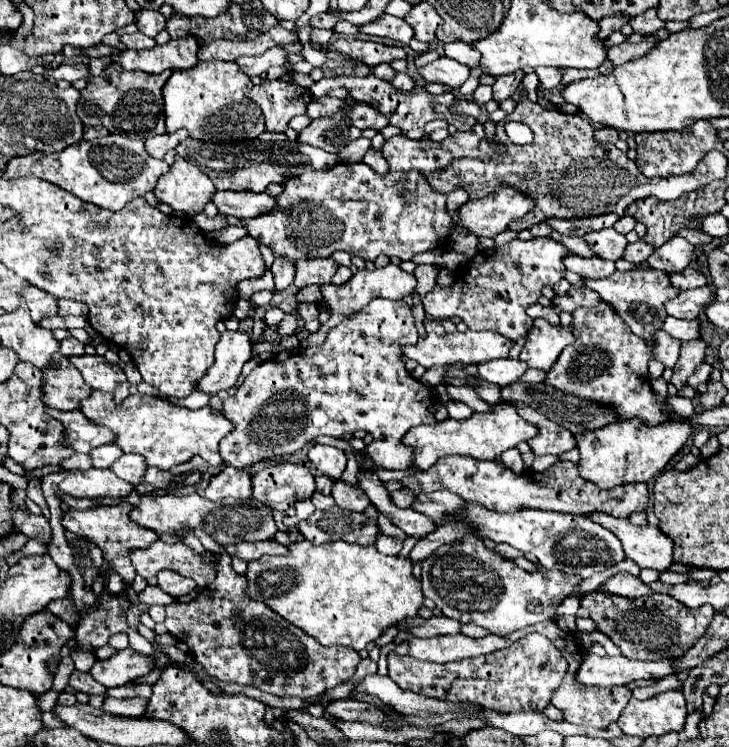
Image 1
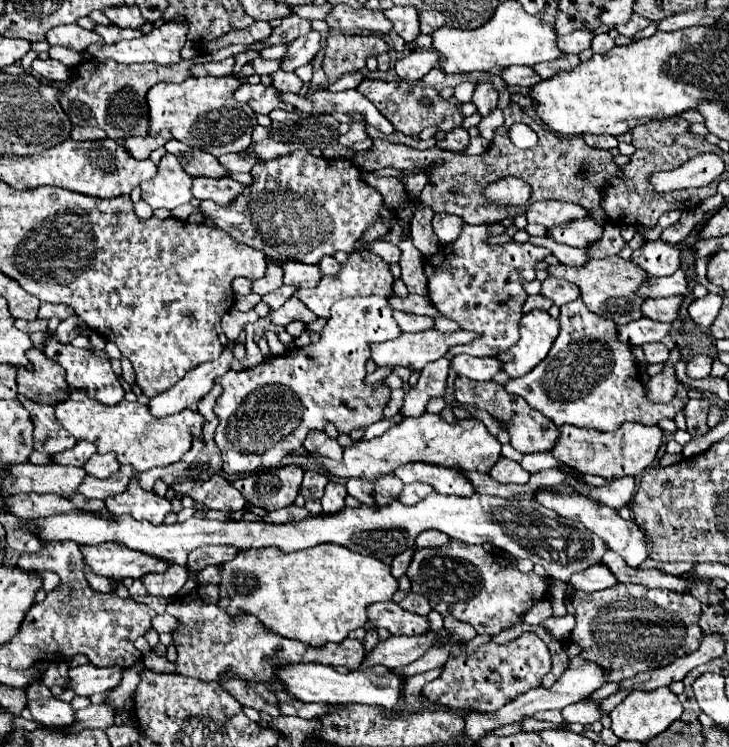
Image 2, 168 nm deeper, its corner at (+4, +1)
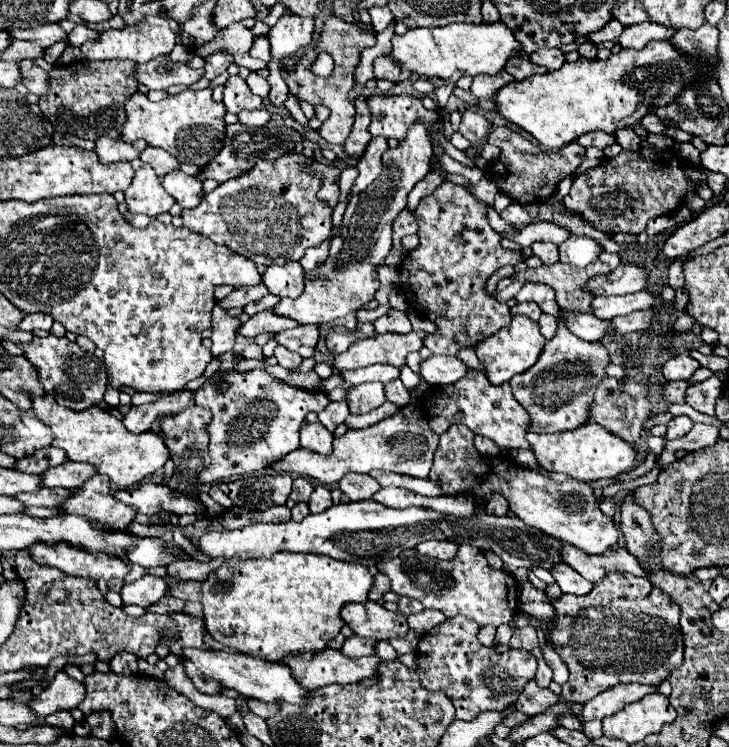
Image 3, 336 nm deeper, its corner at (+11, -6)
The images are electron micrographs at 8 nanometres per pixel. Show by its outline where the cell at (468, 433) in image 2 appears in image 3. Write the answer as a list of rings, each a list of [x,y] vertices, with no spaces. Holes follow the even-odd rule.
[[[403,408],[397,414],[361,430],[347,430],[343,436],[333,440],[333,450],[327,456],[317,452],[309,452],[307,448],[297,448],[283,456],[281,460],[271,462],[271,470],[275,474],[291,474],[303,478],[315,478],[321,484],[337,484],[347,472],[367,474],[375,468],[389,470],[397,474],[407,474],[415,478],[427,478],[433,454],[439,444],[439,436],[429,428],[427,420],[417,412],[417,408]]]

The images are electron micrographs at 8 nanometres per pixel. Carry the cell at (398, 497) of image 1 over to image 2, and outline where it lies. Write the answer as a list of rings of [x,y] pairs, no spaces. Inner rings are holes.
[[[390,475],[390,477],[378,477],[374,481],[376,503],[378,505],[388,505],[388,503],[396,501],[402,487],[404,487],[404,483],[398,477],[394,477],[394,475]]]

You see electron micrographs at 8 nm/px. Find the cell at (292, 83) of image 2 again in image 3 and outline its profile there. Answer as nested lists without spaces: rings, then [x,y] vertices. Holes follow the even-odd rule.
[[[235,22],[223,30],[217,32],[217,36],[213,40],[209,40],[205,46],[201,46],[197,50],[197,54],[201,58],[213,54],[213,52],[227,52],[235,58],[235,62],[239,66],[247,66],[250,71],[260,72],[266,67],[266,63],[262,63],[258,59],[249,56],[249,50],[253,46],[253,34],[249,28],[245,28],[241,22]]]

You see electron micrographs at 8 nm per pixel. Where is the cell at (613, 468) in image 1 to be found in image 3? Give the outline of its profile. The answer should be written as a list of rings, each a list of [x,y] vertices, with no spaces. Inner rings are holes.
[[[585,422],[583,426],[567,432],[557,432],[557,434],[531,434],[527,436],[527,442],[531,444],[531,450],[539,462],[541,468],[553,470],[553,472],[563,472],[571,478],[591,482],[591,480],[601,480],[601,478],[615,478],[621,472],[627,472],[635,466],[639,450],[623,444],[621,438],[613,436],[611,432],[605,432],[599,424]]]

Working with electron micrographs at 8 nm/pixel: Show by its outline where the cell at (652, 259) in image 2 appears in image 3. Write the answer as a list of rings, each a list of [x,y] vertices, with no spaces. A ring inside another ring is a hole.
[[[619,264],[615,270],[603,276],[593,276],[583,290],[591,296],[625,296],[645,288],[647,274],[635,264]]]

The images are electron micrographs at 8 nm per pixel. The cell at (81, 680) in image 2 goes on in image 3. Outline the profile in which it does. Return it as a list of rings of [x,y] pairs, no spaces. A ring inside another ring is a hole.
[[[57,672],[55,680],[39,696],[29,700],[27,706],[37,714],[37,720],[43,722],[43,718],[53,712],[77,708],[81,696],[83,696],[83,684],[73,680],[65,672]]]

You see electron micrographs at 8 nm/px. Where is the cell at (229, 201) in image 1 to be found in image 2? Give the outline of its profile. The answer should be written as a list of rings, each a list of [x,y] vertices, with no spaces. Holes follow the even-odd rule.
[[[196,177],[192,183],[192,195],[196,199],[212,199],[218,205],[230,205],[242,191],[244,191],[244,185],[230,177],[224,177],[224,179]]]

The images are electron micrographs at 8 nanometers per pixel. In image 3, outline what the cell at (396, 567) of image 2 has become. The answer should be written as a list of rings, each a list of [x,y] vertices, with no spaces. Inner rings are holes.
[[[377,574],[377,576],[375,576],[375,582],[373,582],[371,590],[369,590],[369,600],[373,600],[373,602],[381,600],[381,596],[383,596],[385,592],[389,592],[389,590],[391,590],[389,578],[387,578],[387,576],[381,576],[381,574]]]

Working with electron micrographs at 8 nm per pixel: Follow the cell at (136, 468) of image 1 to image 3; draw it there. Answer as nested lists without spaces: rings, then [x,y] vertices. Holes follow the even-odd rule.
[[[65,462],[61,466],[47,468],[41,474],[41,484],[45,488],[77,488],[85,480],[89,480],[95,474],[95,468],[91,464],[81,464],[81,462]]]

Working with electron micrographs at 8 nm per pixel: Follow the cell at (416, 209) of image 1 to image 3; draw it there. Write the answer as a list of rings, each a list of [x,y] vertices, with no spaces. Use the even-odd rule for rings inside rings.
[[[285,154],[277,160],[259,160],[249,172],[243,176],[229,180],[209,192],[197,208],[181,210],[183,226],[191,232],[203,234],[205,238],[213,240],[215,244],[223,244],[229,250],[251,258],[257,266],[269,264],[285,264],[289,260],[299,260],[309,246],[321,244],[331,234],[331,208],[325,208],[317,200],[317,184],[321,180],[311,180],[301,172],[301,164],[305,164],[305,156],[301,154]]]

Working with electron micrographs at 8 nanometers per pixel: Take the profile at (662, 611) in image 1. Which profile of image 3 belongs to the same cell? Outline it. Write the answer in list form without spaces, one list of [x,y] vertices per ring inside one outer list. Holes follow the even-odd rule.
[[[607,572],[603,580],[593,584],[593,590],[585,596],[561,594],[551,600],[555,608],[555,622],[547,626],[541,622],[541,630],[547,638],[547,644],[561,656],[569,668],[569,680],[563,684],[561,698],[585,704],[595,698],[599,692],[615,684],[649,684],[659,686],[669,678],[671,670],[683,664],[683,634],[679,628],[679,608],[665,596],[661,590],[653,588],[649,580],[637,578],[629,572]]]

